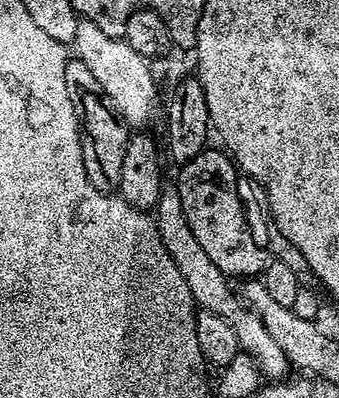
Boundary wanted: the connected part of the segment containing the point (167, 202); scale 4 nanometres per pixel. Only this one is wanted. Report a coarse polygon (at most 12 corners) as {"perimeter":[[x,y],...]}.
{"perimeter":[[175,184],[154,220],[195,304],[236,329],[270,381],[292,368],[264,321],[193,236]]}

